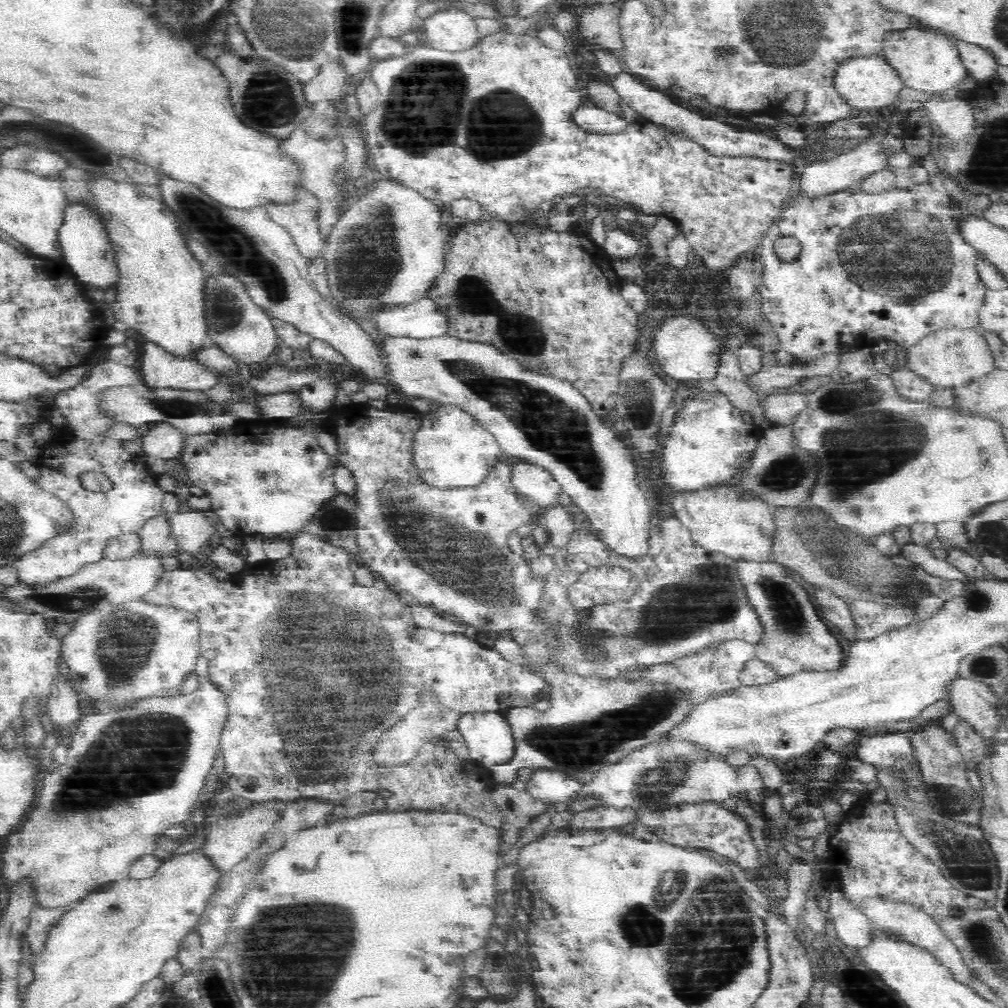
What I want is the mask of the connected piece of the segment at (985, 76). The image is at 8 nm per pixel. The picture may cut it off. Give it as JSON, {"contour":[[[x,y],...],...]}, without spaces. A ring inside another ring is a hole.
{"contour":[[[966,41],[958,42],[958,50],[964,65],[971,72],[972,83],[988,81],[996,77],[997,62],[993,54]]]}

